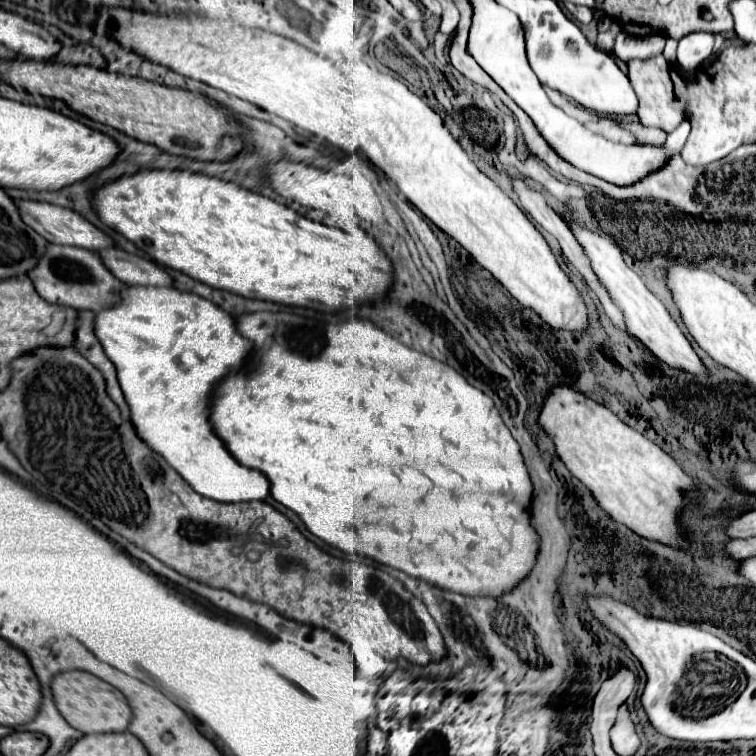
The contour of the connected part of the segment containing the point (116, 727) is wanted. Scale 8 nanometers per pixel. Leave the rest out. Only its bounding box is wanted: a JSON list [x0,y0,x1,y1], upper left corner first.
[51,671,133,733]

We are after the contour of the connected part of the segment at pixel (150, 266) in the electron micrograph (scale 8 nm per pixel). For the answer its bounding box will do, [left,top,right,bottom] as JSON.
[99,249,173,285]

